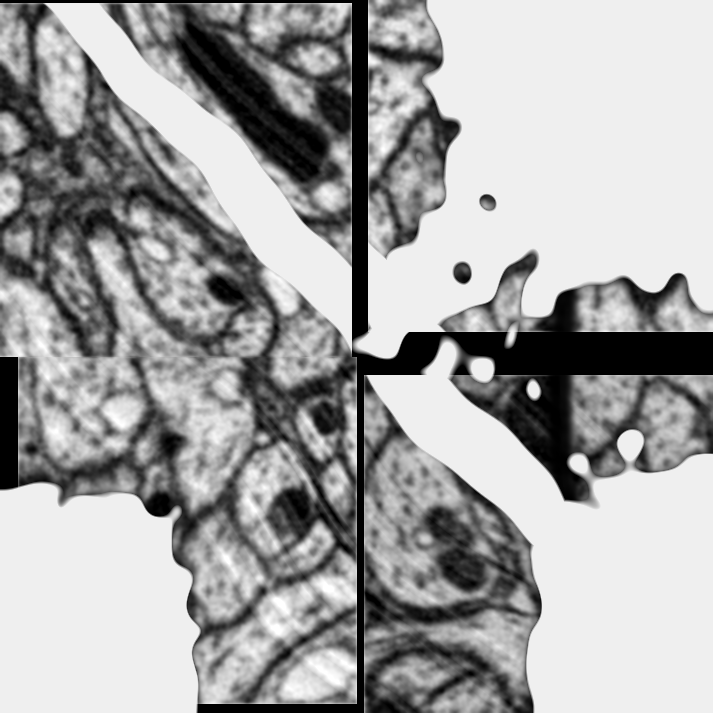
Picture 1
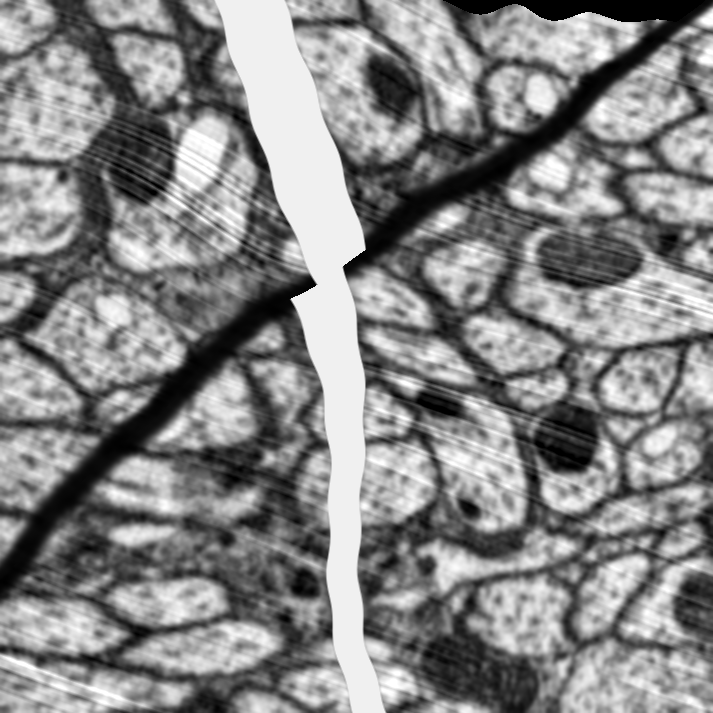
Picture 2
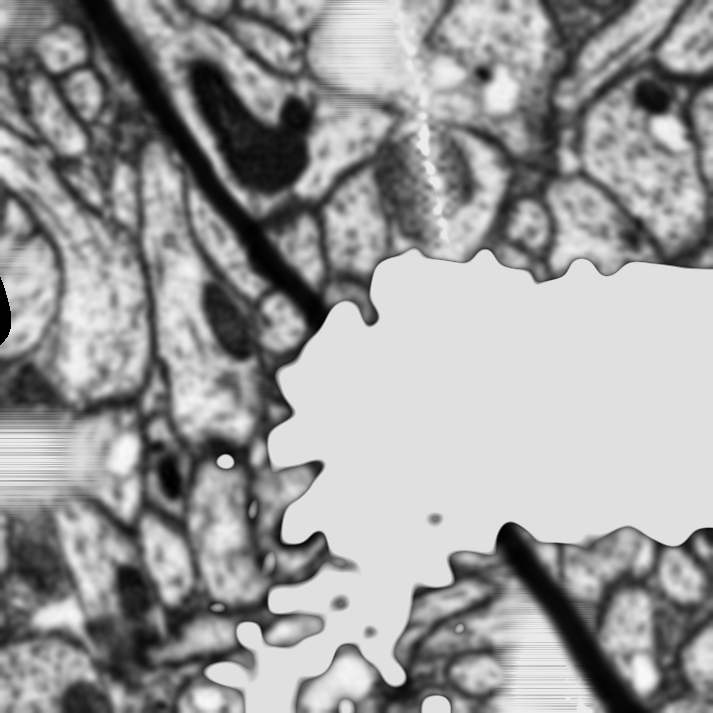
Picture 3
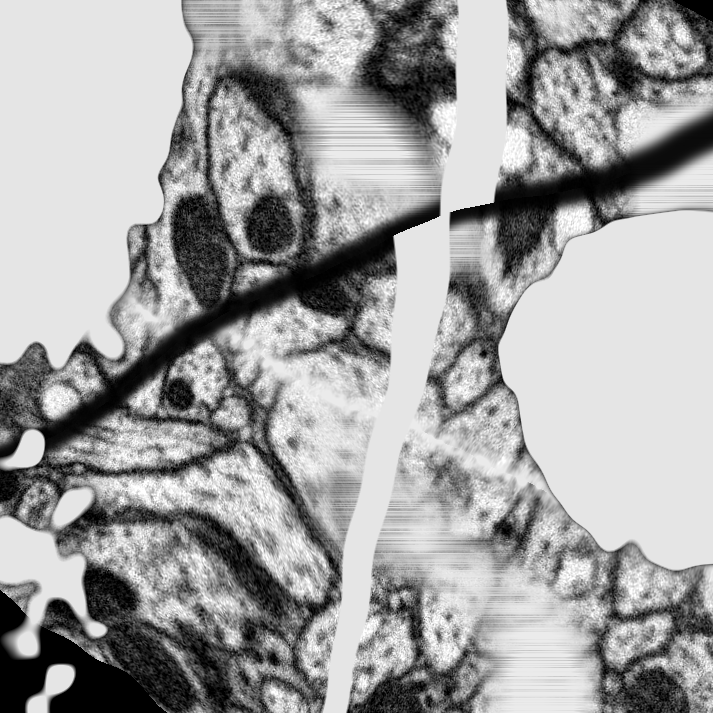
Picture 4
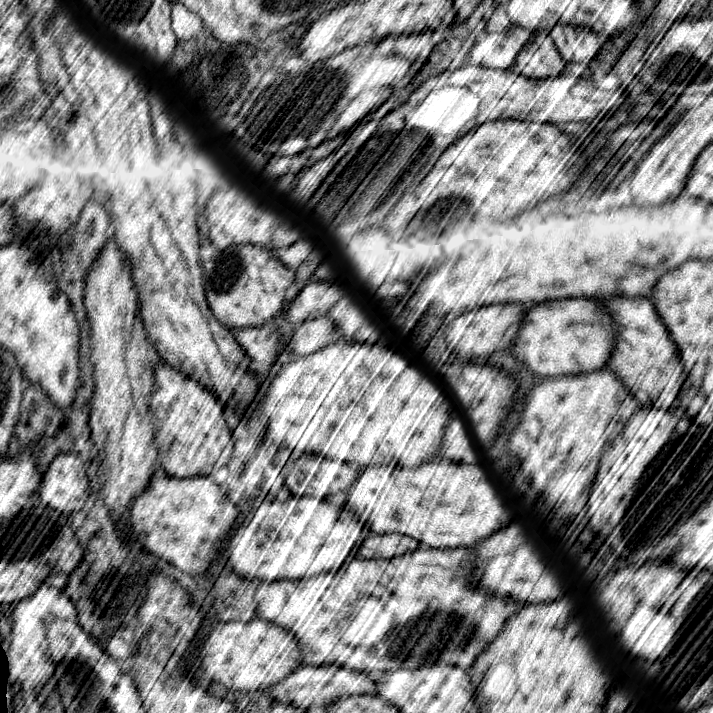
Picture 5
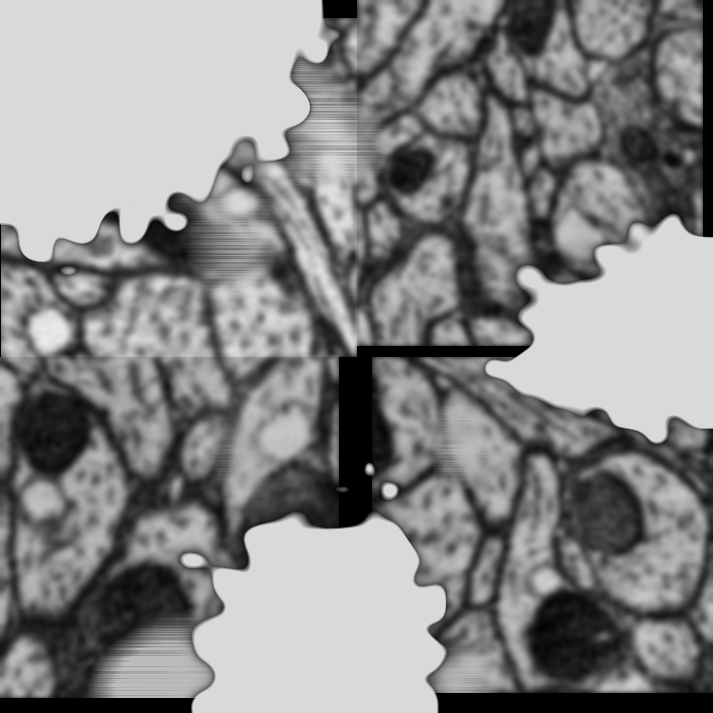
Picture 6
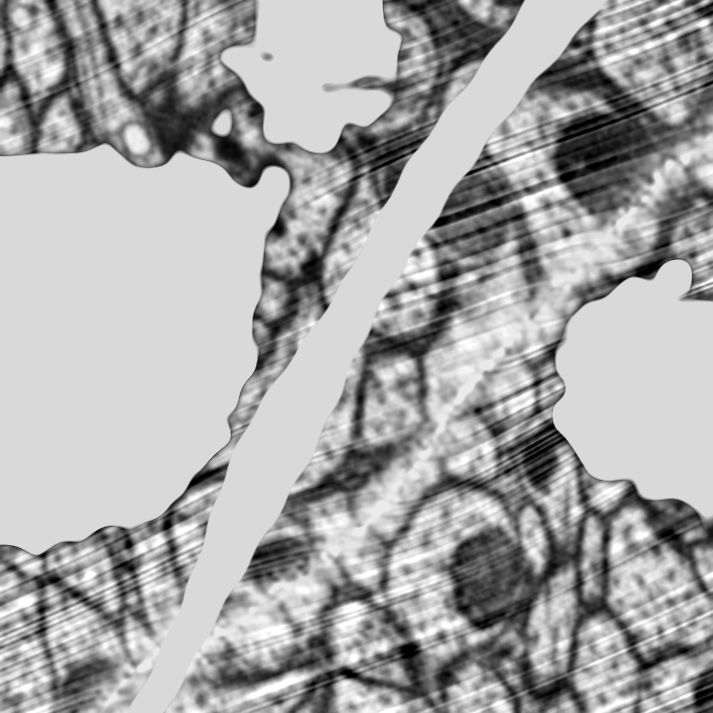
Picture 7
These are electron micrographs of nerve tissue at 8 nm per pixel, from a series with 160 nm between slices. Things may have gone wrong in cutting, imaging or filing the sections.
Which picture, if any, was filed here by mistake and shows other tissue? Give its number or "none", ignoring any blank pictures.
none

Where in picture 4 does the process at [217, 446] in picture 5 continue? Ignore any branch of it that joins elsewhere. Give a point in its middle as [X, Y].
[256, 504]

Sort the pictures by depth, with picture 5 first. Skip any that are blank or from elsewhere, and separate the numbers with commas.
5, 4, 3, 1, 6, 7, 2

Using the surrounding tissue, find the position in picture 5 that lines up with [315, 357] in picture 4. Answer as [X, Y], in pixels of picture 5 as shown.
[361, 365]

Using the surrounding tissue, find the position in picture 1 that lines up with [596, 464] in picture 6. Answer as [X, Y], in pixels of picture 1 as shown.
[474, 619]

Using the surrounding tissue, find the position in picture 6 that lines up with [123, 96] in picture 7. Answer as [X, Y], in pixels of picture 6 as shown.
[275, 211]

